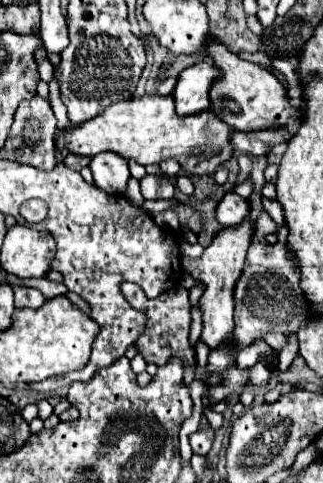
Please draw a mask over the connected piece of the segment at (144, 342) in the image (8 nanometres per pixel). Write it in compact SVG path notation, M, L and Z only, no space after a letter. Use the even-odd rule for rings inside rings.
M123 282L121 284L121 292L127 298L127 302L137 308L137 310L145 310L147 312L147 326L145 332L139 336L137 340L137 348L143 354L143 358L147 362L153 362L157 366L167 364L173 358L179 358L183 364L183 370L199 370L197 364L197 356L195 356L195 348L189 342L189 328L191 328L191 302L189 302L189 292L183 286L177 286L173 290L167 290L157 298L149 300L145 296L145 292L133 284L133 282ZM191 352L191 358L187 358L185 354Z

